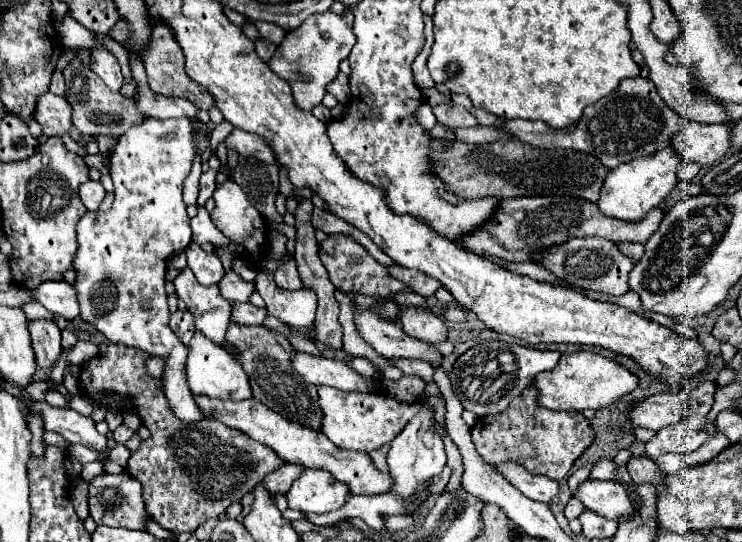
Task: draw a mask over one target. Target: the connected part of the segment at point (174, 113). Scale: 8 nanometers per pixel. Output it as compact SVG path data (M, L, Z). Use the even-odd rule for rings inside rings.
M143 63L135 65L133 77L137 79L137 111L145 117L169 119L169 117L195 117L197 107L187 99L171 99L155 95L147 85L147 75Z

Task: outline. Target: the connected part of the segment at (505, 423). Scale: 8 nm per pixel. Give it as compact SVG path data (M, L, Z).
M531 385L519 397L515 397L505 411L489 417L479 417L471 429L473 445L487 463L515 461L529 473L547 475L549 479L559 481L569 475L573 463L593 443L595 433L589 419L585 419L581 413L543 409L537 403L537 395L539 391Z

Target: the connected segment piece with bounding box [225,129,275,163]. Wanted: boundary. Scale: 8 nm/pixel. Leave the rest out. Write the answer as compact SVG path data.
M235 129L225 139L225 145L237 149L241 155L249 155L249 157L255 157L255 159L265 161L265 163L275 163L273 149L265 143L263 137L259 137L255 133L247 133L243 129Z

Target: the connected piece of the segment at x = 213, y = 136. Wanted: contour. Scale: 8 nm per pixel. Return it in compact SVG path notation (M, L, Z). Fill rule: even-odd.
M227 121L215 125L215 129L213 129L209 134L209 143L213 154L215 154L217 145L219 145L219 143L221 143L221 141L223 141L223 139L233 131L233 129L235 129L235 127L233 127L231 123L227 123Z

